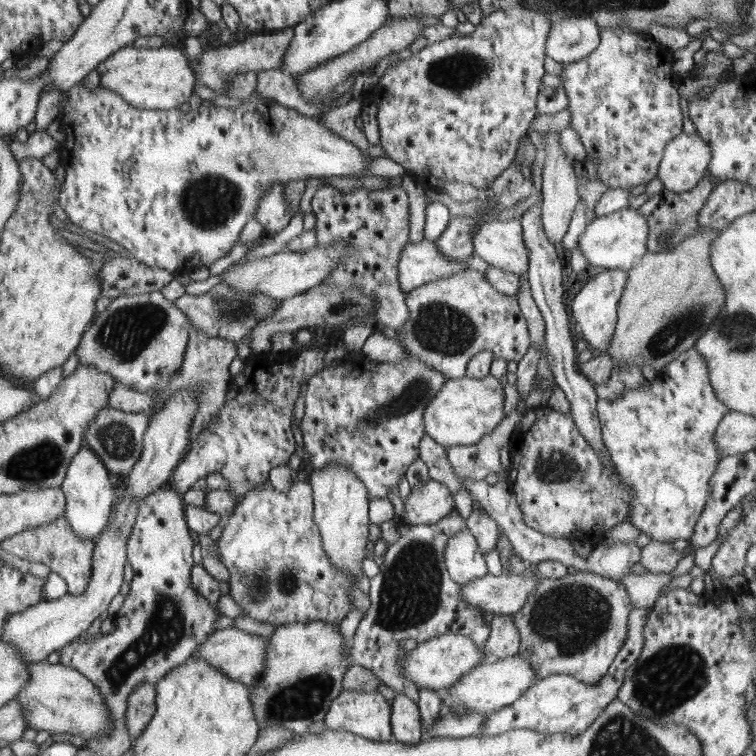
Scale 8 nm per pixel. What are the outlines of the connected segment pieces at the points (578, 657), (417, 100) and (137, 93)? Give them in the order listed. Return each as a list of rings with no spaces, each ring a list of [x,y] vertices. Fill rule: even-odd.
[[[578,571],[576,574],[568,574],[558,579],[541,575],[532,597],[513,615],[513,622],[521,636],[520,650],[517,654],[529,659],[534,670],[538,670],[539,680],[566,674],[584,684],[598,684],[602,677],[606,676],[610,665],[614,663],[627,640],[629,615],[632,610],[632,604],[620,580],[604,578],[587,571]]]
[[[516,4],[507,5],[484,16],[476,25],[474,32],[469,35],[455,34],[444,40],[427,43],[419,52],[408,52],[402,55],[394,65],[386,69],[378,82],[365,95],[369,104],[374,104],[378,109],[376,118],[380,131],[380,146],[384,148],[385,157],[400,164],[406,174],[410,175],[426,192],[442,190],[446,182],[466,182],[466,184],[480,188],[481,191],[487,189],[512,163],[517,154],[518,144],[522,137],[528,134],[530,122],[536,114],[536,94],[538,94],[538,86],[544,74],[547,42],[554,21],[555,19],[550,14],[546,14],[546,10],[530,10],[530,8],[522,8]]]
[[[133,44],[118,49],[118,52],[102,62],[97,68],[100,85],[105,90],[121,95],[129,106],[141,110],[176,110],[188,102],[194,90],[194,70],[183,47],[160,47],[145,49]]]

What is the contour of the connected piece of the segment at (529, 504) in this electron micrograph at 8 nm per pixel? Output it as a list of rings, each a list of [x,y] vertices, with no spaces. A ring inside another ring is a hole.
[[[545,406],[539,414],[538,410],[526,411],[520,427],[509,440],[509,448],[511,464],[507,482],[511,484],[511,490],[523,512],[524,522],[529,527],[557,539],[570,540],[572,536],[590,536],[590,532],[596,534],[596,538],[602,538],[602,534],[605,538],[606,533],[616,524],[630,521],[628,511],[632,488],[620,480],[620,474],[612,461],[602,464],[602,458],[580,434],[571,413],[560,413],[549,406]]]

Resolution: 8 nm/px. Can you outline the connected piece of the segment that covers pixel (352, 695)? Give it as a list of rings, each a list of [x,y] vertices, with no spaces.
[[[344,690],[325,717],[326,729],[348,731],[373,741],[388,742],[390,706],[379,691]]]

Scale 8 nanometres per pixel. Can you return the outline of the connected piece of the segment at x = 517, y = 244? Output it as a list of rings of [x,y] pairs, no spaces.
[[[482,219],[476,234],[473,234],[474,253],[502,270],[517,275],[528,274],[528,250],[521,226],[518,219]]]

